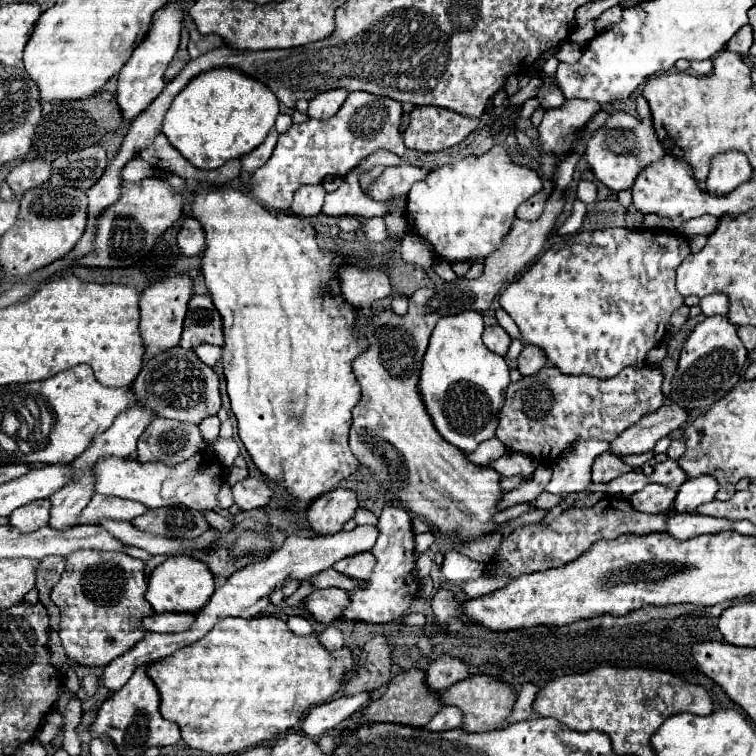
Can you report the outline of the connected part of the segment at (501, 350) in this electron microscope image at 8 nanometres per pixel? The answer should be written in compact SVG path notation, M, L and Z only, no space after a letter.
M489 325L485 327L485 333L483 333L483 343L487 345L489 351L497 353L497 355L505 355L509 345L511 345L511 337L505 333L503 327L499 325Z

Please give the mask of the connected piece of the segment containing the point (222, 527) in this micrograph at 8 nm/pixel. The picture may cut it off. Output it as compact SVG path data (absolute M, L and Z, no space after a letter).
M214 511L200 513L207 519L209 525L212 528L217 529L217 531L231 531L231 529L235 527L235 521L233 521L233 519L227 519L227 517L223 517L223 515Z

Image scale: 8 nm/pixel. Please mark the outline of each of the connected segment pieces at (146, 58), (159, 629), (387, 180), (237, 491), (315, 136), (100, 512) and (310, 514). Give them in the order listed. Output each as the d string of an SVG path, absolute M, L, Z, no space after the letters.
M167 3L165 7L161 7L153 15L153 25L151 25L149 37L133 51L131 59L119 71L119 77L117 77L117 81L119 81L119 85L117 85L117 103L119 103L121 115L123 115L125 121L133 121L163 91L163 87L165 87L163 73L165 73L167 65L171 63L173 55L177 53L177 47L179 47L179 35L181 35L181 29L183 29L181 19L183 19L181 3Z
M153 613L143 619L143 627L151 633L177 633L191 627L191 621L191 613Z
M409 163L385 167L383 173L371 183L367 195L375 201L391 201L395 197L405 197L415 181L425 179L429 173L413 167Z
M249 477L237 485L233 485L235 503L247 511L255 507L267 507L271 499L275 499L275 489L263 477Z
M349 93L335 117L323 121L307 119L305 123L293 125L287 129L287 133L279 135L273 157L253 173L249 193L261 205L285 211L291 207L293 193L299 189L299 185L321 183L327 175L345 177L365 157L379 149L403 155L405 145L401 137L401 115L403 105L399 101L367 93Z
M93 495L79 517L79 525L95 525L97 519L131 521L143 515L145 511L147 507L143 507L143 503L131 503L129 499L111 499L107 495Z
M335 489L317 497L307 511L307 527L313 533L339 533L355 517L357 495L351 489Z

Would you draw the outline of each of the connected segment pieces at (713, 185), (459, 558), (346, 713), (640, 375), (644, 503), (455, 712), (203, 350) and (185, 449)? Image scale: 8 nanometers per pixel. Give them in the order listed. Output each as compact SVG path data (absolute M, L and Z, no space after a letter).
M725 151L711 159L711 169L707 177L707 191L715 197L731 193L737 185L749 181L753 169L741 151Z
M449 549L445 553L445 579L449 579L451 583L461 583L461 581L469 581L469 579L477 579L483 575L485 563L475 563L469 557L461 555L455 549Z
M357 693L351 697L339 697L333 701L327 701L319 707L313 707L305 719L301 721L301 729L309 737L321 737L327 731L331 731L341 721L349 719L353 713L357 713L361 707L365 707L369 701L369 693Z
M549 365L543 367L539 373L521 377L521 381L511 383L505 393L505 403L501 409L501 423L497 427L497 439L509 449L519 451L525 455L531 455L539 463L553 463L555 457L559 457L571 443L579 439L605 439L611 441L631 425L635 425L643 415L653 413L663 403L661 393L661 369L645 365L641 369L627 367L627 371L621 371L619 375L611 379L595 379L591 375L565 375L557 367Z
M651 483L651 485L645 485L641 491L629 495L629 503L637 509L637 511L643 511L643 513L663 513L671 507L675 499L675 491L669 489L669 487L663 487L663 485L657 485L657 483Z
M441 707L435 717L427 723L427 731L451 731L457 729L461 723L461 711L457 707Z
M199 345L193 351L209 367L213 367L221 359L221 347L215 347L215 345Z
M155 417L137 443L139 461L165 461L169 465L193 457L203 447L199 425Z

